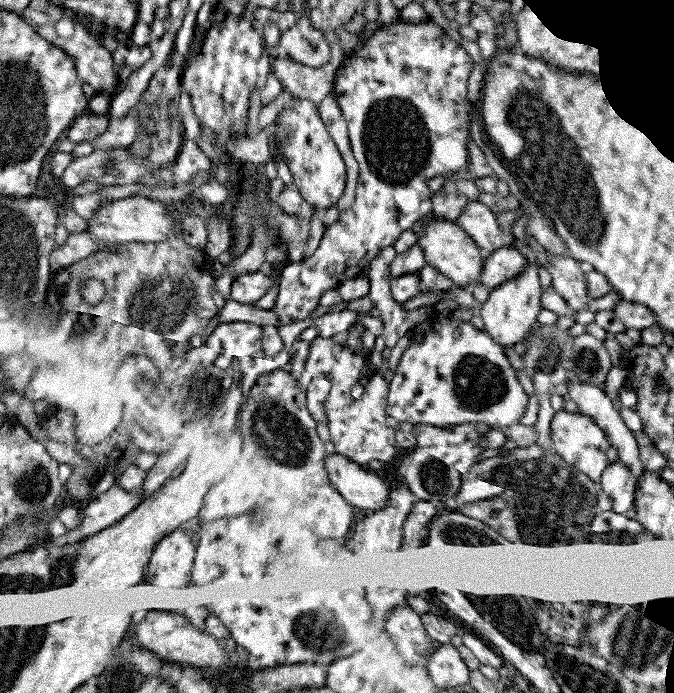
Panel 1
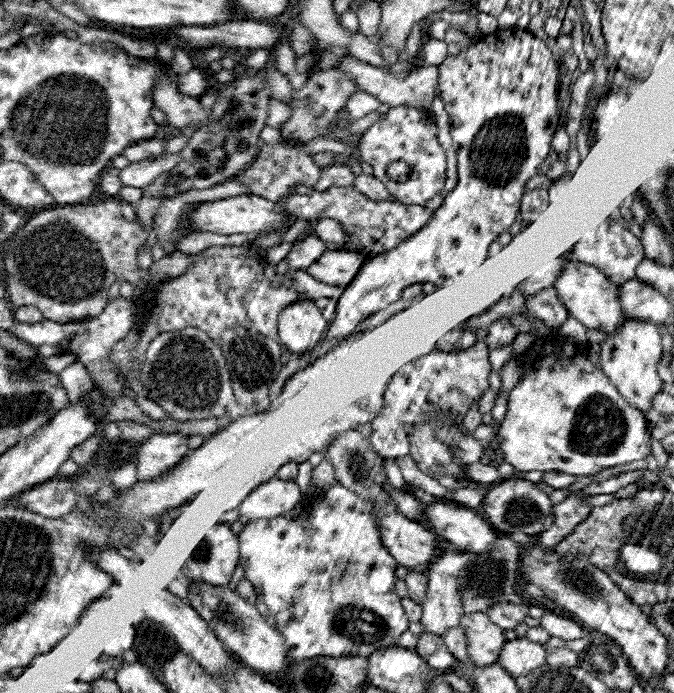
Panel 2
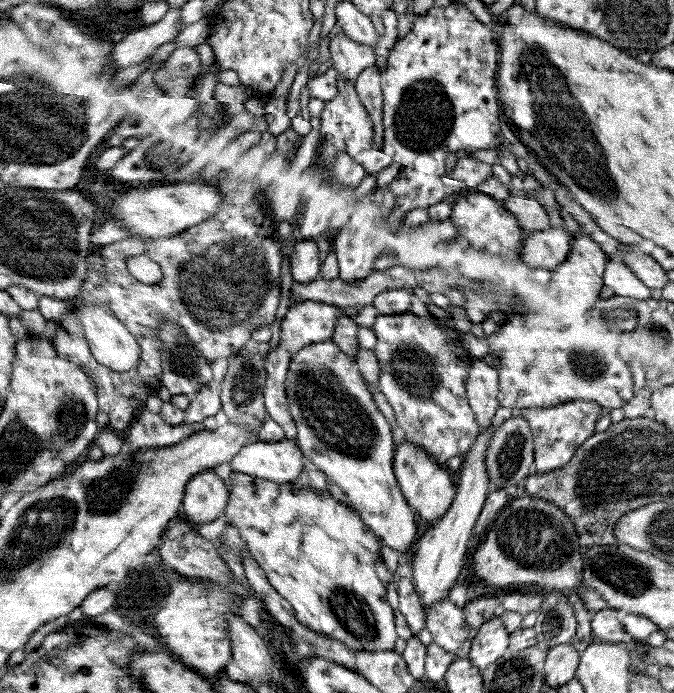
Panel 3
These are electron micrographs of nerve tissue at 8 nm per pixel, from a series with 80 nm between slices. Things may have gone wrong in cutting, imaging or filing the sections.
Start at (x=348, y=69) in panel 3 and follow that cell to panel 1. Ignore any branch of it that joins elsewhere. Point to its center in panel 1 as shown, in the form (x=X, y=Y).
(x=301, y=82)

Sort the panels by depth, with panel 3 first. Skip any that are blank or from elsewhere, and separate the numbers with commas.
3, 1, 2

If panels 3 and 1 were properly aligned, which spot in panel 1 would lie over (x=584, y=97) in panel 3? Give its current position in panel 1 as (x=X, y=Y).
(x=576, y=130)

